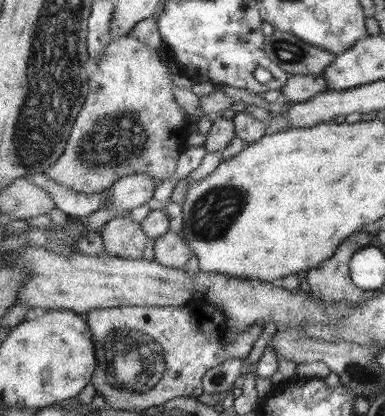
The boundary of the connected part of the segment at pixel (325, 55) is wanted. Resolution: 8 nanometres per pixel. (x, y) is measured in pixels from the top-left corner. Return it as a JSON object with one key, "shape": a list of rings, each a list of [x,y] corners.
{"shape":[[[275,30],[265,37],[265,53],[287,73],[321,75],[337,55],[329,50],[305,43],[292,33]]]}

